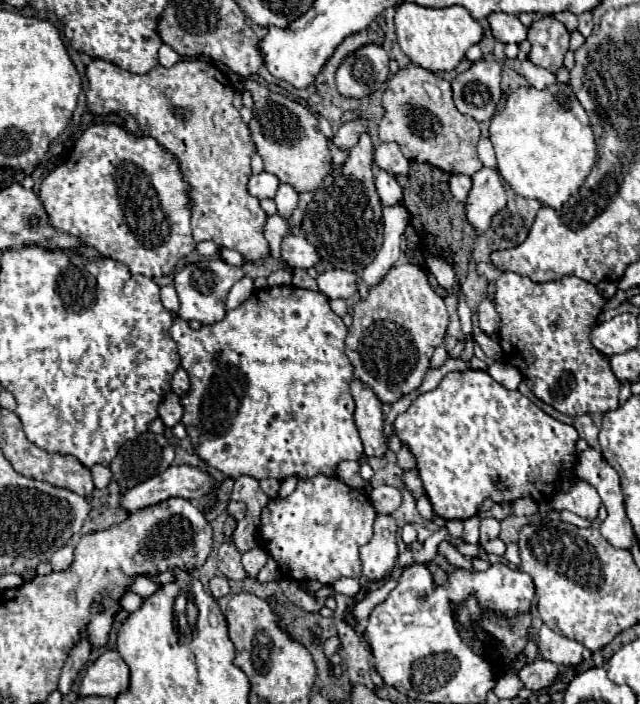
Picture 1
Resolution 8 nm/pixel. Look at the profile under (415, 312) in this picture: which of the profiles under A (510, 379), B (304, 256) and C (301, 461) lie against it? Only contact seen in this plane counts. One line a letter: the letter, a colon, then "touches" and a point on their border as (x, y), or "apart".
A: apart
B: apart
C: touches (346, 355)

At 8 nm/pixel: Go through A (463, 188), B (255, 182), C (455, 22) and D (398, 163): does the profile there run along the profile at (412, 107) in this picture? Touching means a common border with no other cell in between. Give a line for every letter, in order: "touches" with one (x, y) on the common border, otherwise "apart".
A: touches (461, 173)
B: apart
C: touches (425, 68)
D: touches (398, 146)

